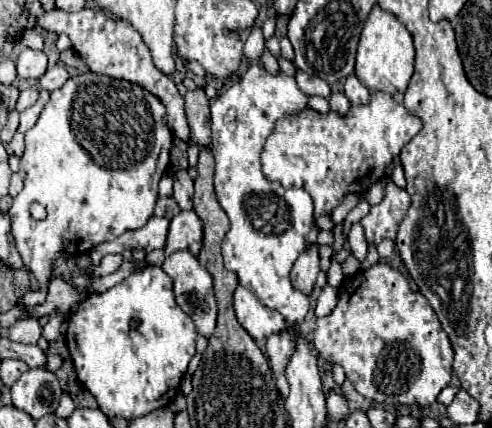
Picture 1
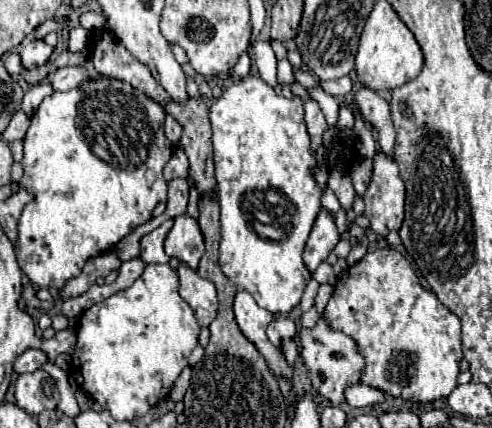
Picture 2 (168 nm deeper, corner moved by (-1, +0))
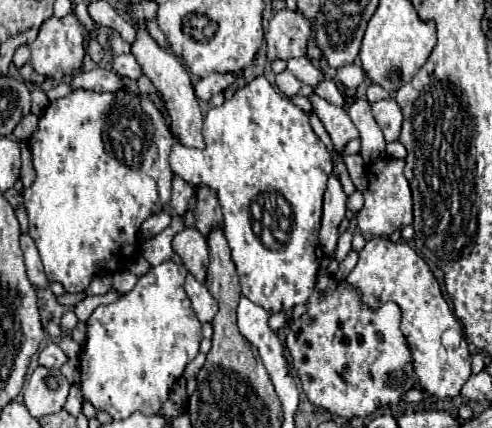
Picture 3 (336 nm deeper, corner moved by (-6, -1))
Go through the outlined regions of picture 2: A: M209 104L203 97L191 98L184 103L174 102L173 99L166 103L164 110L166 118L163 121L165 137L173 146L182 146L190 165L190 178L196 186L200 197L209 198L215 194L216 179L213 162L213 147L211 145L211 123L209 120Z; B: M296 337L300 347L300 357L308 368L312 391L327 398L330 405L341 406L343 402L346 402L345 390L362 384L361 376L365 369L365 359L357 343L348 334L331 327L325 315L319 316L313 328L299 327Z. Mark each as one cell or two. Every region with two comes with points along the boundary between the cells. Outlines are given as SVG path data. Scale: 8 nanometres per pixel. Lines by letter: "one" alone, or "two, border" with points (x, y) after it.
A: two, border (166, 114), (168, 113), (181, 127), (182, 131), (177, 141), (178, 144)
B: one

